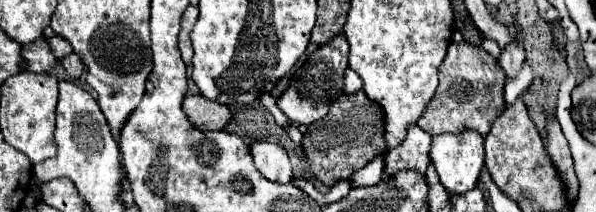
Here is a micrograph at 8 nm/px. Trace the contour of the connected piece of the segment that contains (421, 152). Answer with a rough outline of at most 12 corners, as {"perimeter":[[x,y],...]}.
{"perimeter":[[408,125],[384,155],[384,177],[414,169],[426,175],[432,135]]}

